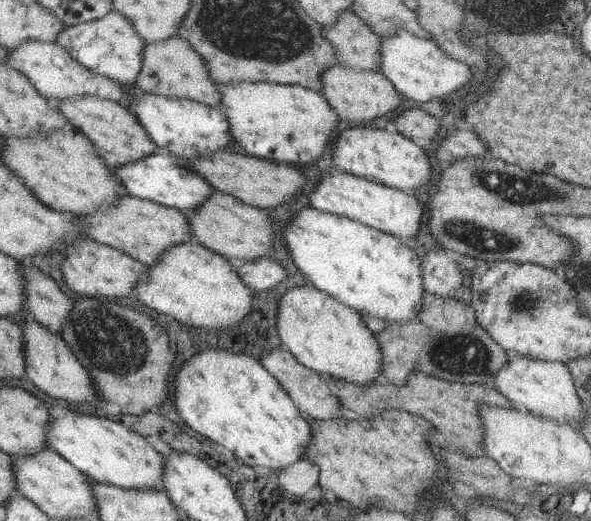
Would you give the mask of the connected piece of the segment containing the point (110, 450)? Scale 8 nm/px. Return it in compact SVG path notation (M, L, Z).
M49 409L47 448L64 457L74 468L85 473L93 482L113 484L122 489L158 491L163 485L165 456L156 451L140 434L128 430L116 420L70 411L52 417Z

